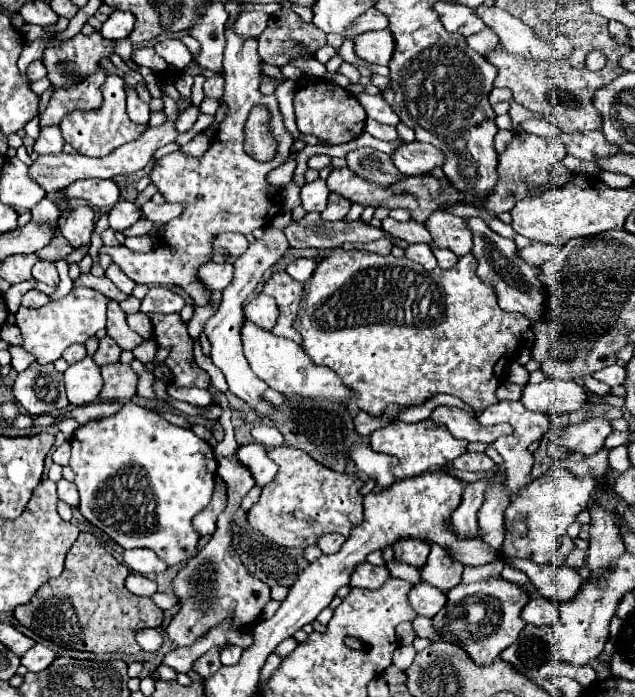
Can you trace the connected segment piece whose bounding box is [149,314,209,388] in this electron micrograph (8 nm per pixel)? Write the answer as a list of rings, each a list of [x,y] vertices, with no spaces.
[[[159,314],[149,318],[153,322],[157,346],[171,346],[165,364],[173,372],[173,384],[181,388],[207,388],[209,376],[193,362],[193,342],[179,314]]]

